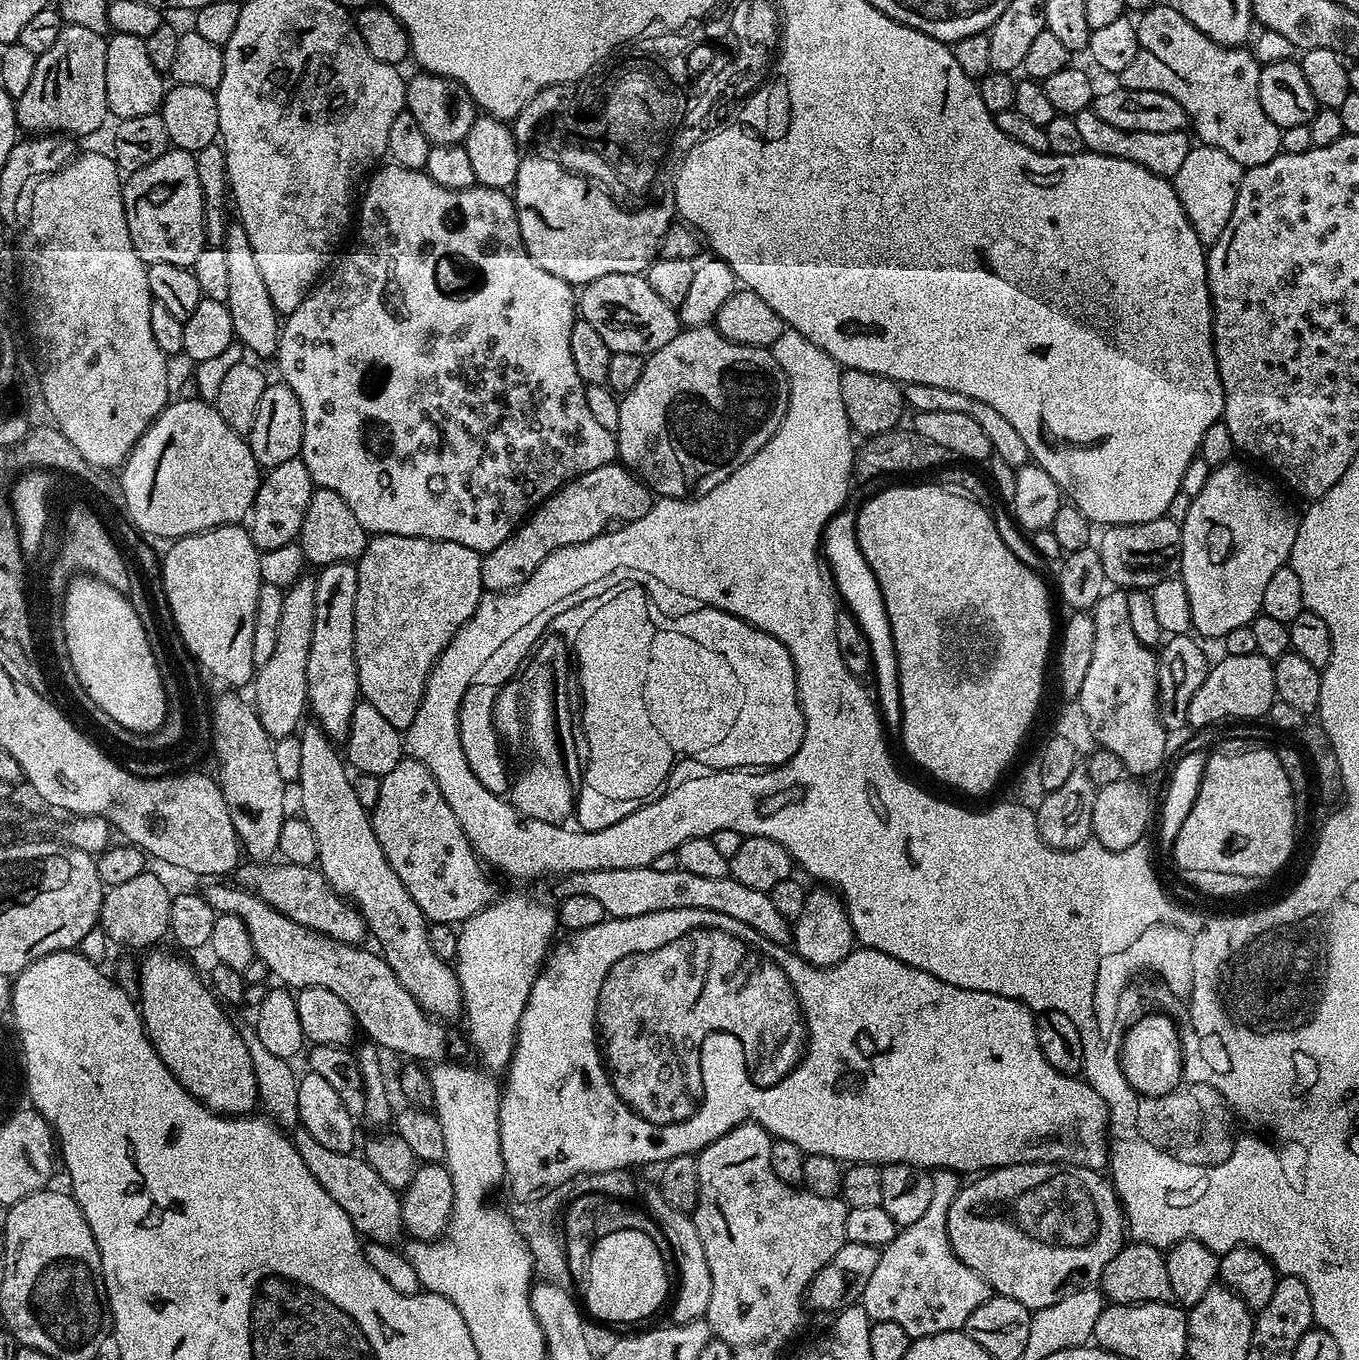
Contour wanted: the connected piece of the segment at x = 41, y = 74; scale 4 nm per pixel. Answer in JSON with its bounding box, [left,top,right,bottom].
[15,24,109,136]

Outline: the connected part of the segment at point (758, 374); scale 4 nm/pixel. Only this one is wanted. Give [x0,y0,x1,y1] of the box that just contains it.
[614,326,788,500]

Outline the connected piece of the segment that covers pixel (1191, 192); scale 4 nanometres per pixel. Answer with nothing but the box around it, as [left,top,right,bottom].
[1174,146,1242,242]

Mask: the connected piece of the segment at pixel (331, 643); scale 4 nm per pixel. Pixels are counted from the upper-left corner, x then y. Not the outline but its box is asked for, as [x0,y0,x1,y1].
[306,564,361,742]

